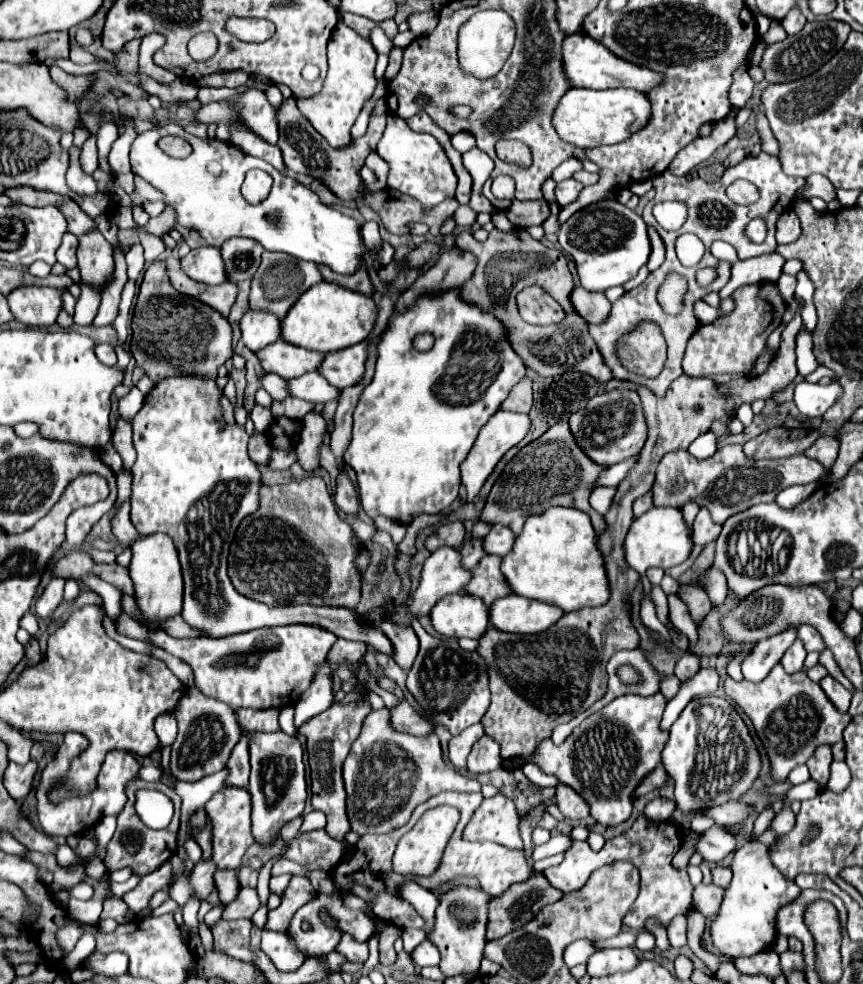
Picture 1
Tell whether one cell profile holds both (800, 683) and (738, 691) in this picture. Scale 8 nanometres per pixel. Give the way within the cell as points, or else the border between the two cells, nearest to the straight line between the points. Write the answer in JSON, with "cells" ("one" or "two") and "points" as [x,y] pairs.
{"cells":"one","points":[[783,699]]}

